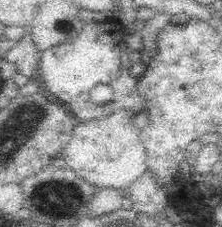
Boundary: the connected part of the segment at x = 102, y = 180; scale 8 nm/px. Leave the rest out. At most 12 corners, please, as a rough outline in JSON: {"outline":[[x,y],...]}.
{"outline":[[128,109],[78,121],[60,162],[126,192],[147,173]]}

